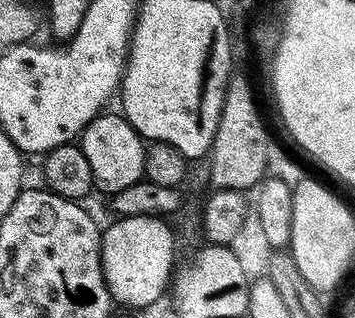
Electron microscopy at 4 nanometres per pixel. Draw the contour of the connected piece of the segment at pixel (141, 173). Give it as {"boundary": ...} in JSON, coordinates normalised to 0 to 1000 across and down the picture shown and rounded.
{"boundary":[[[287,352],[259,371],[223,425],[223,456],[256,516],[262,582],[296,616],[315,616],[408,560],[408,462],[386,406],[338,355]]]}

